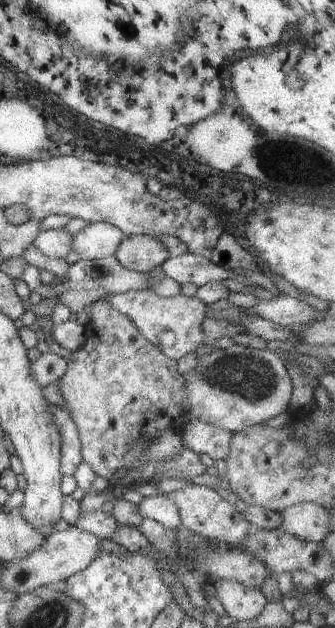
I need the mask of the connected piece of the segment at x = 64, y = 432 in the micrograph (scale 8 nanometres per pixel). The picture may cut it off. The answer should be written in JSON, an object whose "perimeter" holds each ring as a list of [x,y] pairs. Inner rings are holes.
{"perimeter":[[[49,404],[51,415],[55,419],[55,425],[61,433],[61,471],[62,475],[73,477],[77,467],[83,462],[81,455],[81,441],[77,427],[70,413],[63,411],[61,407]]]}

